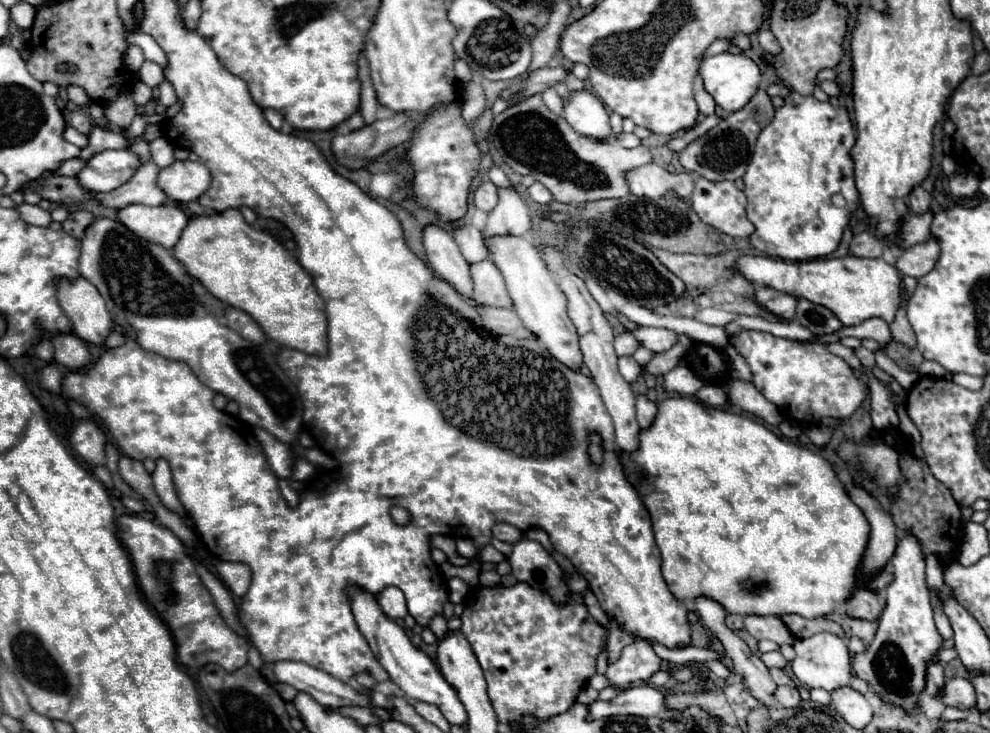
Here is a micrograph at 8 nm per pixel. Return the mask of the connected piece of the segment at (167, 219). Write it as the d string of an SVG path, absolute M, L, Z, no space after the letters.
M126 205L118 209L118 223L146 241L172 249L188 223L188 215L174 205Z

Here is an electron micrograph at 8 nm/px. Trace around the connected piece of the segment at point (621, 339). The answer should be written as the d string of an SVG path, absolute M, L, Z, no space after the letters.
M628 331L622 333L622 335L618 335L616 341L614 341L614 347L616 347L618 355L632 355L640 345L642 343L632 333L628 333Z

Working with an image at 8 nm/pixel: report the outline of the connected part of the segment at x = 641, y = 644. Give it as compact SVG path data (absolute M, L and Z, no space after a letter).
M636 641L624 647L622 657L606 671L606 679L614 687L630 687L636 681L648 681L660 669L660 657L646 641Z

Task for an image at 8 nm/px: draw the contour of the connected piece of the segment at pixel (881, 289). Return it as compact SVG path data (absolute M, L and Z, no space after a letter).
M742 255L736 259L734 269L756 287L772 287L786 295L808 299L816 305L832 309L842 325L858 325L870 317L880 317L890 323L902 299L898 269L884 259L862 259L846 255L838 259L812 259L798 263L764 255Z

